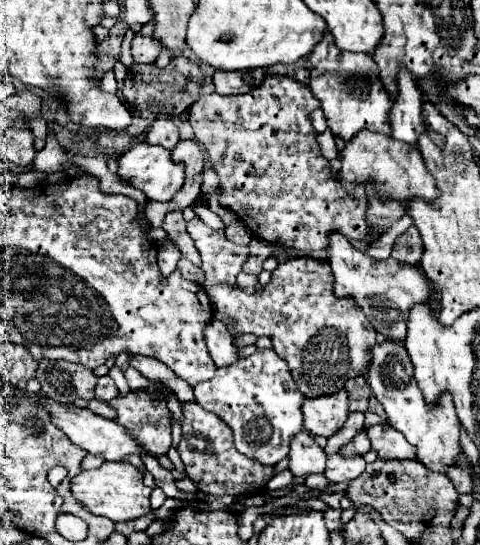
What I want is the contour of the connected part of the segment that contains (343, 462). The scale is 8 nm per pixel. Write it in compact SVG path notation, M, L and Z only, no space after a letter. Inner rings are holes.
M333 453L327 459L327 469L325 477L333 483L357 479L365 471L365 459L363 455L339 455Z

